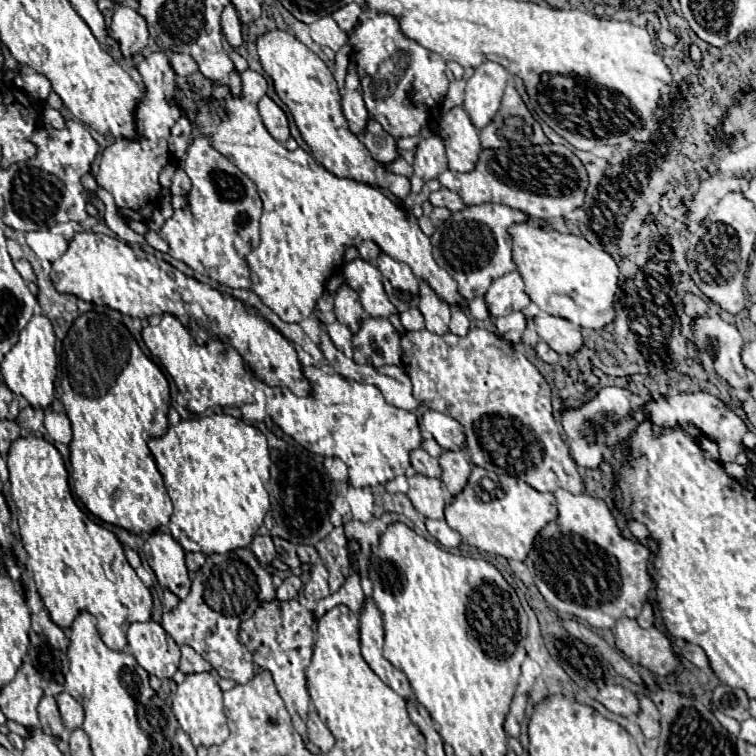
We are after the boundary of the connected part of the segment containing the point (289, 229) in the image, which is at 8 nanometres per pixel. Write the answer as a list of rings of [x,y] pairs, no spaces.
[[[245,70],[241,80],[241,98],[227,96],[215,104],[209,98],[203,100],[197,122],[213,148],[231,158],[257,184],[263,200],[261,244],[247,256],[247,262],[253,292],[283,322],[301,322],[313,314],[325,282],[341,272],[345,250],[359,246],[363,240],[373,240],[385,254],[409,264],[413,274],[425,280],[445,304],[461,306],[467,302],[459,294],[455,280],[433,260],[431,242],[421,232],[415,216],[411,218],[411,214],[391,202],[379,188],[333,176],[303,148],[295,152],[287,150],[267,132],[257,112],[257,102],[267,92],[267,80],[253,70]]]

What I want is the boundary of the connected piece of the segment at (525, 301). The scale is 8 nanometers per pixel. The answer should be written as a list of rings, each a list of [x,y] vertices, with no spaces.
[[[509,272],[503,278],[497,278],[485,294],[485,300],[489,302],[491,316],[505,316],[531,304],[531,298],[523,290],[519,272]]]

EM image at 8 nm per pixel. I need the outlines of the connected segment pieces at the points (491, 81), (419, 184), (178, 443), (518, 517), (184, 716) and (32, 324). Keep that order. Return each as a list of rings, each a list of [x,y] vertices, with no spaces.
[[[483,62],[467,80],[463,108],[477,130],[485,128],[499,110],[501,96],[511,74],[497,62]]]
[[[439,134],[425,138],[419,142],[413,162],[415,174],[411,178],[411,190],[417,194],[421,192],[427,180],[437,178],[441,172],[447,170],[447,156],[445,156],[445,142]]]
[[[213,414],[181,420],[177,426],[169,426],[163,436],[149,440],[149,448],[155,456],[159,472],[163,474],[169,498],[173,500],[173,514],[167,528],[187,552],[203,552],[209,556],[225,554],[251,544],[257,528],[263,524],[263,516],[270,508],[265,484],[270,479],[271,460],[267,440],[259,428],[229,414]]]
[[[473,468],[465,490],[447,506],[447,524],[463,536],[463,544],[475,546],[479,552],[499,554],[507,560],[525,560],[535,538],[545,524],[557,518],[557,502],[551,492],[537,492],[527,482],[495,474],[483,468]]]
[[[211,672],[203,674],[187,674],[185,680],[177,686],[173,696],[173,712],[181,724],[181,728],[191,736],[195,746],[213,746],[223,744],[229,736],[227,720],[223,714],[223,690],[217,684],[217,676]]]
[[[35,314],[29,320],[29,324],[21,330],[19,342],[5,354],[5,358],[1,362],[1,372],[3,372],[5,384],[13,392],[21,394],[31,406],[47,408],[53,402],[53,382],[55,382],[55,374],[57,374],[57,354],[55,354],[53,326],[45,316]]]

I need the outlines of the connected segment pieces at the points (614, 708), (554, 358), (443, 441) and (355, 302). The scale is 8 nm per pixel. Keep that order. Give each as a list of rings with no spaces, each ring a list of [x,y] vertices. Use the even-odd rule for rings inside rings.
[[[605,686],[599,690],[597,700],[611,712],[621,714],[621,716],[633,716],[639,712],[639,700],[637,696],[623,688],[623,686]]]
[[[539,342],[535,350],[537,350],[537,356],[539,356],[543,362],[549,362],[549,364],[559,362],[559,354],[557,354],[557,352],[553,352],[545,342]]]
[[[427,410],[423,414],[421,426],[433,434],[433,438],[437,440],[437,444],[445,450],[463,450],[465,446],[465,434],[463,434],[463,426],[441,412],[435,410]]]
[[[341,284],[335,292],[335,316],[337,316],[337,320],[347,324],[351,328],[351,332],[357,332],[359,322],[361,322],[361,314],[363,314],[363,306],[359,302],[359,296],[355,294],[355,290],[351,290],[351,286]]]

